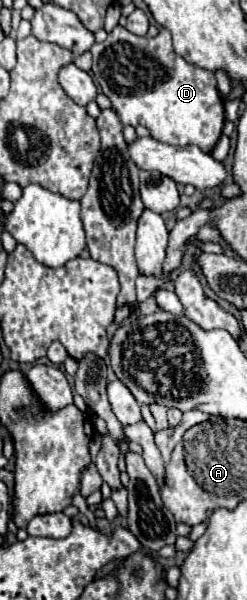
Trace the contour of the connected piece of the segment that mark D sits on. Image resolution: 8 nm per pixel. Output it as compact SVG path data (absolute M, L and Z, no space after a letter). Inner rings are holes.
M116 26L108 34L108 38L102 44L94 44L90 52L94 56L92 78L100 86L102 94L106 94L108 100L112 102L112 110L118 114L122 124L146 126L150 130L150 136L164 144L172 146L194 144L204 152L212 152L222 134L224 124L224 106L216 90L216 76L208 70L188 64L182 56L178 56L172 50L172 36L166 28L160 28L160 34L156 38L148 38L130 34L126 28Z

